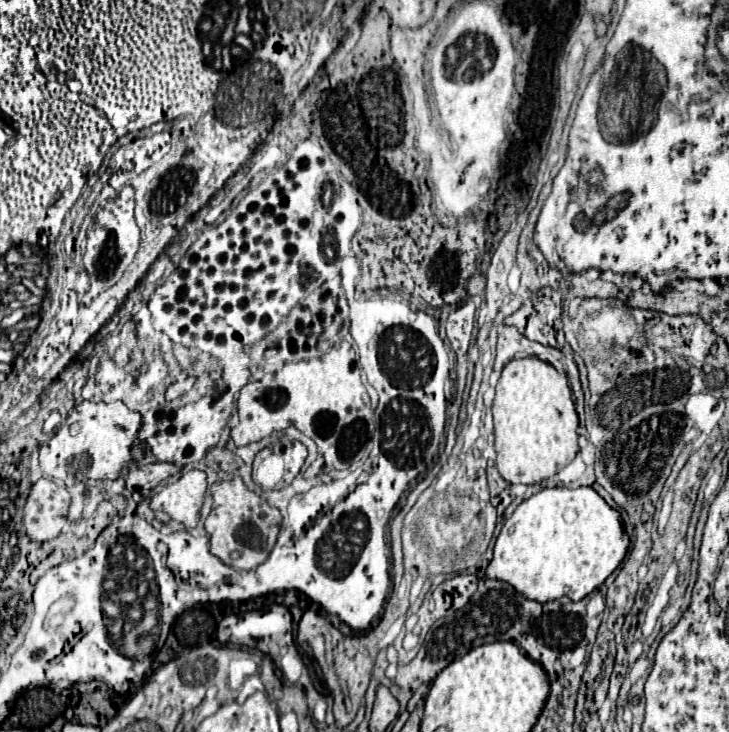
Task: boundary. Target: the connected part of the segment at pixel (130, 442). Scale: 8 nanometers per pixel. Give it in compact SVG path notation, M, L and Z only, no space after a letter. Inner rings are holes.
M84 401L82 405L74 407L74 411L66 417L66 421L60 425L60 431L56 431L56 435L46 441L40 447L40 465L44 475L62 479L66 483L74 483L74 479L84 481L84 479L112 479L116 481L120 477L120 471L124 465L128 463L138 463L140 459L144 459L144 443L140 443L140 433L142 429L142 415L140 413L132 413L124 403L116 401L116 403L92 403L92 401Z

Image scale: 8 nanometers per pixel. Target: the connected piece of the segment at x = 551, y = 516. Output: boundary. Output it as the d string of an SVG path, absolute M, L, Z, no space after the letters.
M554 487L542 489L524 503L518 505L514 515L506 519L494 545L494 559L490 561L486 575L510 583L524 597L546 603L560 597L570 597L572 601L582 601L586 595L594 593L622 563L626 557L630 539L624 533L620 513L612 509L592 487Z

